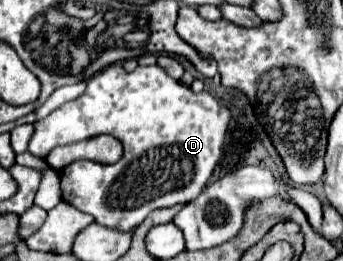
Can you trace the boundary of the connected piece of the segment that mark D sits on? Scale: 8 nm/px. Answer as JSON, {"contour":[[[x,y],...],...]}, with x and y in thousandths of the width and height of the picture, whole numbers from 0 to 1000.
{"contour":[[[324,245],[324,253],[312,253],[306,268],[283,276],[283,284],[254,314],[254,337],[248,337],[248,352],[242,352],[230,375],[219,375],[219,383],[207,383],[207,391],[190,391],[184,406],[172,406],[166,421],[155,421],[137,452],[125,452],[120,467],[102,475],[102,513],[96,513],[85,582],[90,582],[96,598],[108,598],[108,605],[128,609],[160,559],[172,559],[172,552],[207,552],[201,536],[184,544],[184,529],[224,529],[224,536],[213,536],[213,544],[230,544],[230,536],[254,536],[259,521],[324,513],[324,521],[335,521],[341,536],[353,536],[353,552],[359,552],[359,605],[353,605],[347,621],[335,621],[335,628],[289,628],[289,621],[265,621],[265,613],[224,613],[224,621],[207,621],[201,636],[190,636],[190,644],[178,651],[178,736],[184,736],[184,766],[190,766],[190,774],[201,774],[207,789],[219,789],[219,797],[236,805],[236,812],[271,820],[289,858],[329,866],[329,874],[341,874],[341,881],[388,881],[394,866],[405,866],[405,858],[429,835],[434,812],[458,805],[458,797],[493,797],[493,789],[504,789],[504,782],[545,782],[545,774],[569,766],[569,759],[586,743],[586,728],[598,720],[603,690],[615,682],[615,667],[621,667],[621,651],[627,651],[627,636],[633,636],[633,621],[638,621],[638,605],[644,605],[644,567],[650,567],[650,536],[656,536],[668,467],[673,467],[673,421],[668,421],[662,406],[644,406],[621,360],[609,360],[609,352],[598,352],[598,345],[569,360],[545,322],[534,322],[534,314],[499,299],[499,291],[493,291],[469,253],[458,253],[458,245],[452,245],[452,253],[399,253],[388,276],[364,276],[353,245]]]}

